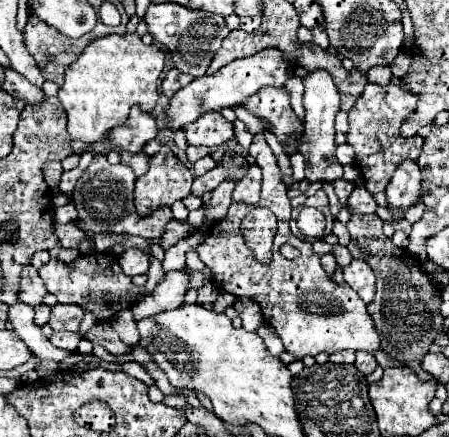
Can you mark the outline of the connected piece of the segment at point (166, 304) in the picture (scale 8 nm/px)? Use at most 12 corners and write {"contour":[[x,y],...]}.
{"contour":[[171,271],[151,295],[137,301],[133,321],[177,309],[189,275]]}

